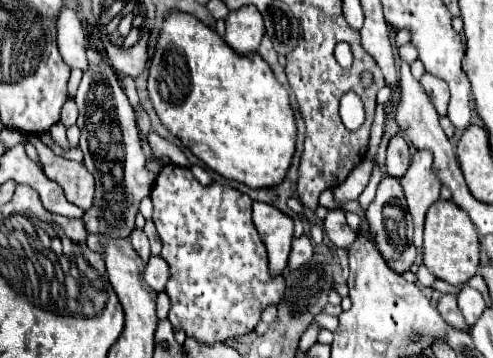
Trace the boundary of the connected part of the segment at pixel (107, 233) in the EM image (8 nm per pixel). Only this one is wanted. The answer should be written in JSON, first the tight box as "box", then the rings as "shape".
{"box":[75,37,157,239],"shape":[[[89,37],[89,73],[83,75],[75,101],[79,107],[77,127],[81,131],[79,147],[85,155],[83,163],[95,177],[93,209],[85,211],[83,223],[87,227],[87,233],[91,235],[101,235],[105,239],[125,239],[135,229],[139,201],[151,193],[157,175],[147,169],[147,157],[141,147],[129,99],[117,75],[103,61],[103,55],[95,49],[93,37]]]}

